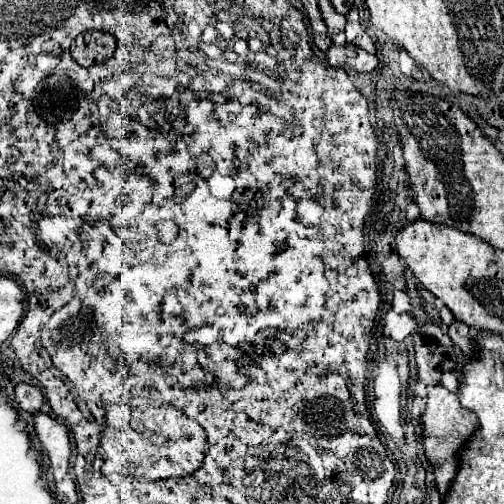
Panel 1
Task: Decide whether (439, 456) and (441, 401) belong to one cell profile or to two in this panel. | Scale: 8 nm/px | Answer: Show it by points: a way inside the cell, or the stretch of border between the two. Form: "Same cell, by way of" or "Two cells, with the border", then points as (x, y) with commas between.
Same cell, by way of (447, 429)

